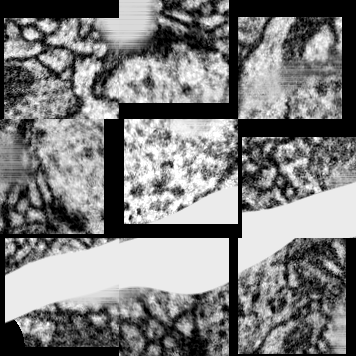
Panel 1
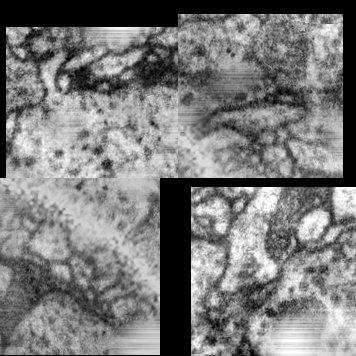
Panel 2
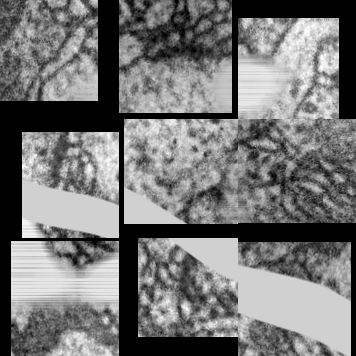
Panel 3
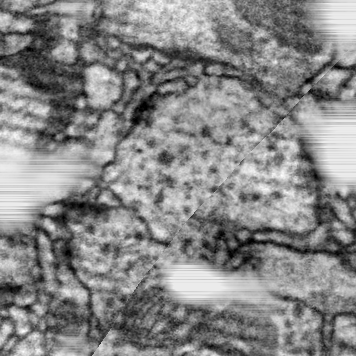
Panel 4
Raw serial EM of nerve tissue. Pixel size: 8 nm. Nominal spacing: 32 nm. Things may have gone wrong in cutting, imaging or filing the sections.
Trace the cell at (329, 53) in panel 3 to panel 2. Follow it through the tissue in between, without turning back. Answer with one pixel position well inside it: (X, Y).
(313, 225)

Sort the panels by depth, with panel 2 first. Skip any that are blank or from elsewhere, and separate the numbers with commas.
2, 1, 4, 3

